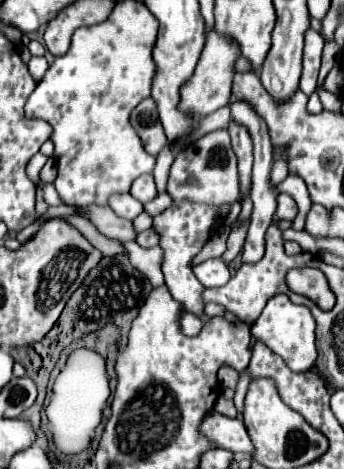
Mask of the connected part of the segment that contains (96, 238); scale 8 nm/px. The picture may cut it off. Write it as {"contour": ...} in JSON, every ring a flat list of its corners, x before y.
{"contour":[[77,215,64,217,64,219,71,225,74,225,74,227,76,227,96,249,100,249,104,255,118,255,118,253,124,253,120,241,104,237,102,233,98,233,98,229,94,229,94,225,90,225,90,221,86,221,86,219,82,219,81,216]]}

